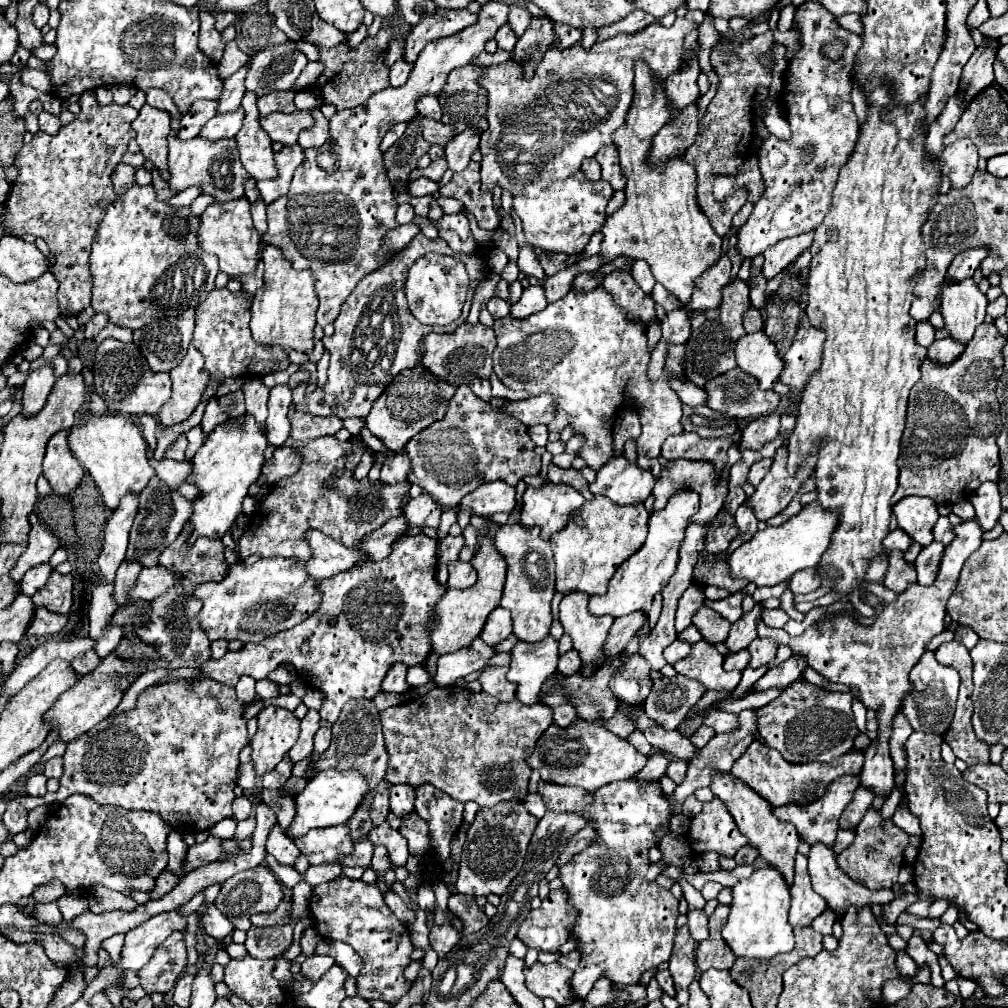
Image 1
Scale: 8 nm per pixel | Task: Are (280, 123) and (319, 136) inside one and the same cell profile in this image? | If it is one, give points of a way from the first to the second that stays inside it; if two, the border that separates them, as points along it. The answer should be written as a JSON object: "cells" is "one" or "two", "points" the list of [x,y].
{"cells":"two","points":[[298,143],[300,132],[313,126],[311,109]]}

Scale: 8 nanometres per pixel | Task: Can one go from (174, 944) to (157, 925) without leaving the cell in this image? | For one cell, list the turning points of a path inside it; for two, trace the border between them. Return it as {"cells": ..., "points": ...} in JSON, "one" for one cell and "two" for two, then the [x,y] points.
{"cells":"two","points":[[138,973],[140,968],[148,964],[156,948],[159,948],[160,944],[172,932],[185,933]]}

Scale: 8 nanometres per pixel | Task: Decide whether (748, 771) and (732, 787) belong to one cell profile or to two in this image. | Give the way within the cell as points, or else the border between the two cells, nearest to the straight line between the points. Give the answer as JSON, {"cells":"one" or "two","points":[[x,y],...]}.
{"cells":"two","points":[[732,771],[736,778],[745,782],[754,792],[757,792],[757,795],[765,798],[773,807]]}

